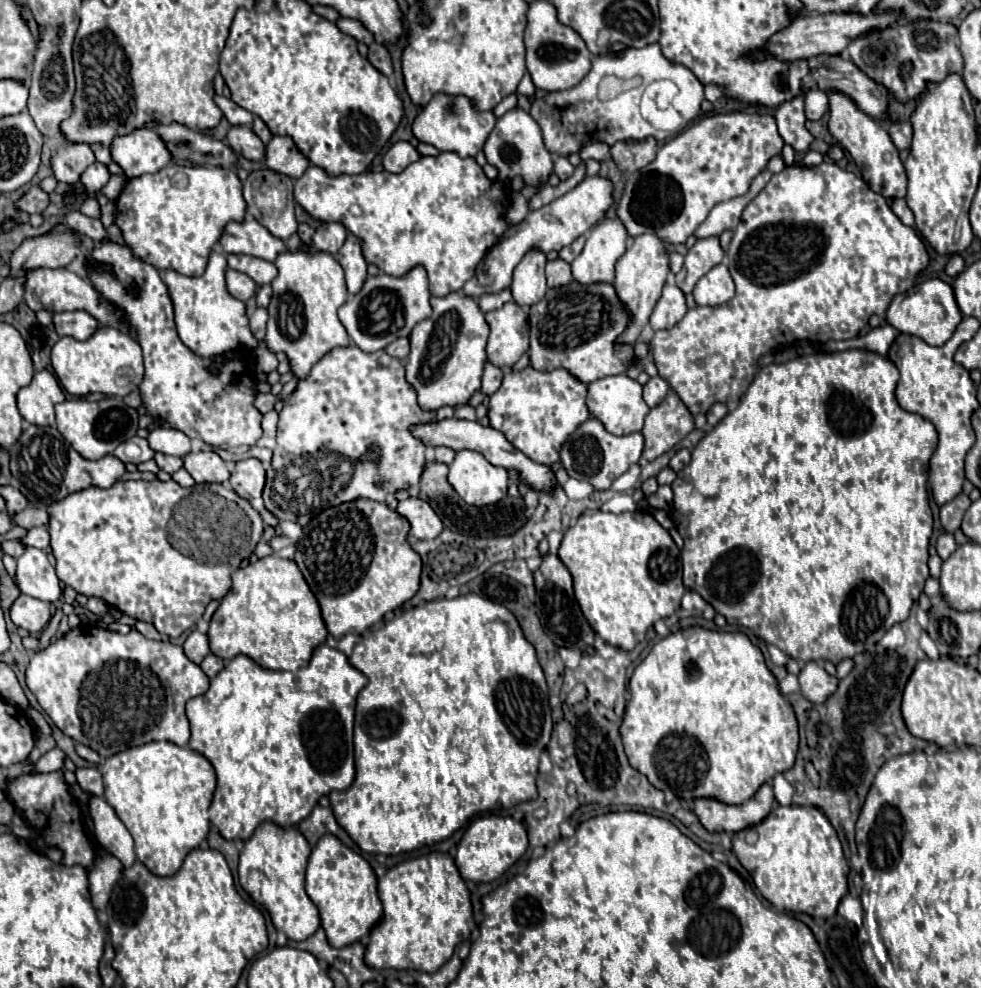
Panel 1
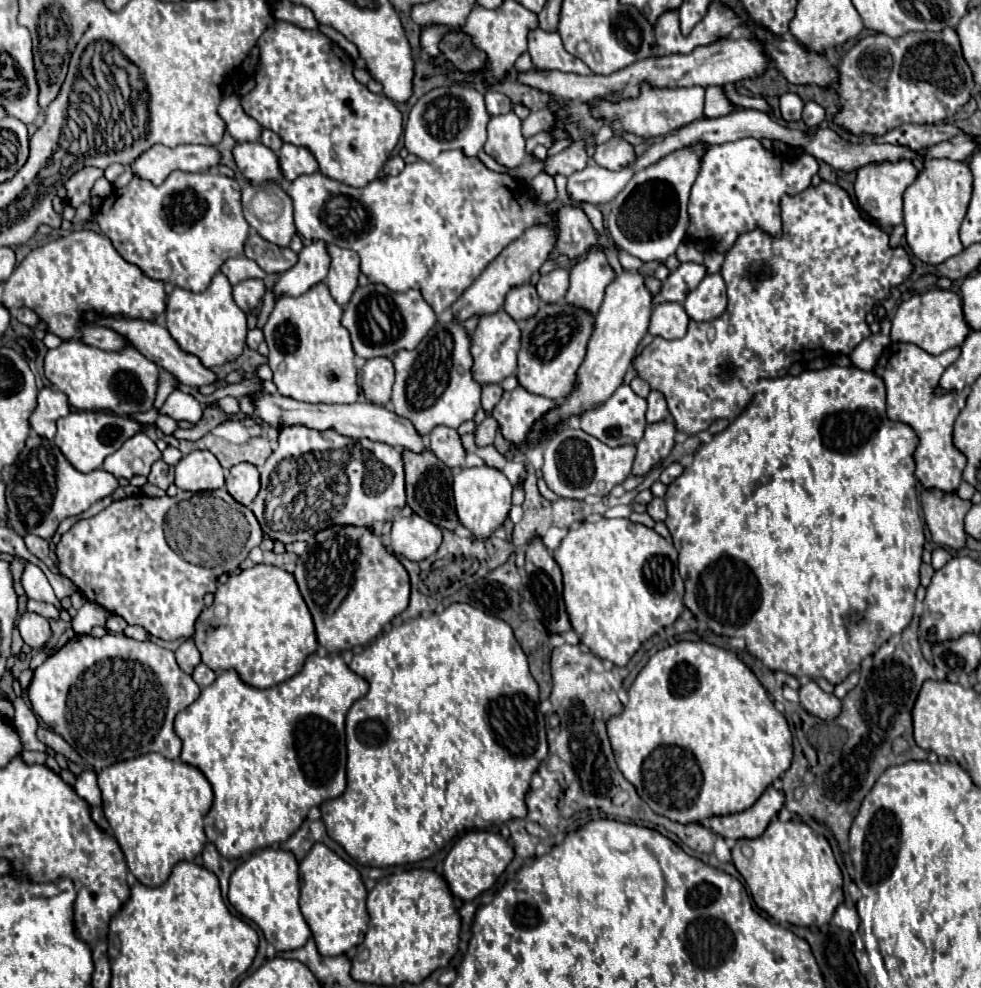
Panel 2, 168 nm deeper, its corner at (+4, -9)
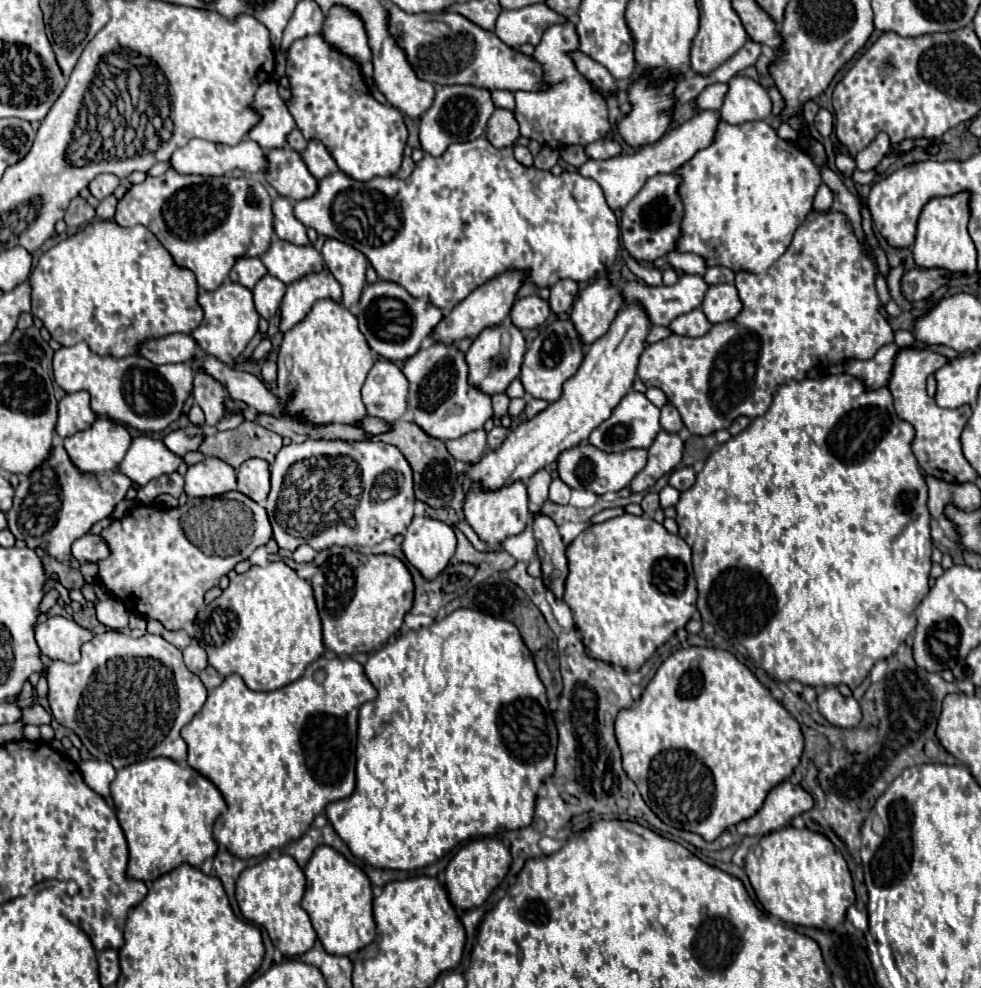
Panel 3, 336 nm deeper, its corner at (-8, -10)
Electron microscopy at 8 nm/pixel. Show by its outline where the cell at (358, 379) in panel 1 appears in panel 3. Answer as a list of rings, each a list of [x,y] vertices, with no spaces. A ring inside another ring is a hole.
[[[305,440],[301,444],[289,444],[283,446],[279,450],[279,454],[275,456],[275,462],[271,466],[271,489],[265,500],[265,510],[269,514],[271,526],[273,526],[273,538],[277,540],[279,548],[283,550],[295,550],[301,544],[309,544],[315,550],[321,548],[329,548],[333,544],[337,546],[365,546],[371,548],[379,542],[383,542],[385,538],[393,538],[395,534],[401,534],[411,518],[413,518],[413,504],[415,504],[415,496],[413,496],[413,474],[411,474],[411,466],[407,464],[405,456],[399,452],[399,448],[383,444],[383,442],[371,442],[371,440],[361,440],[361,442],[345,442],[345,440]]]

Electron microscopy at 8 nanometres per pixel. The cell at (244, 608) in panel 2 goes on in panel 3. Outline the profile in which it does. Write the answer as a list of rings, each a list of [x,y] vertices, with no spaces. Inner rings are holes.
[[[269,562],[269,566],[265,568],[251,566],[245,574],[239,574],[235,580],[231,580],[215,602],[201,608],[195,620],[195,630],[197,642],[209,656],[209,664],[221,676],[239,674],[251,690],[271,692],[299,680],[305,668],[325,652],[313,588],[307,580],[299,578],[295,570],[291,570],[285,562]]]

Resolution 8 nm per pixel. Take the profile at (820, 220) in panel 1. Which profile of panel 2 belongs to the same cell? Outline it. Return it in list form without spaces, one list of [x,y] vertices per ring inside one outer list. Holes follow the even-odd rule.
[[[821,181],[819,187],[807,187],[795,197],[785,195],[783,209],[783,235],[775,239],[759,229],[749,231],[737,239],[731,251],[725,255],[721,277],[725,279],[729,293],[727,311],[713,323],[691,321],[687,335],[667,341],[655,337],[635,359],[633,369],[645,379],[651,389],[659,391],[667,399],[669,413],[679,433],[695,435],[709,429],[717,419],[737,419],[755,395],[757,383],[747,383],[743,375],[745,361],[751,365],[751,379],[785,377],[793,363],[807,363],[831,353],[851,355],[851,351],[871,335],[865,315],[889,297],[891,287],[903,283],[913,267],[907,251],[889,247],[889,235],[873,221],[865,219],[849,193],[841,187]],[[725,367],[725,371],[723,371]],[[721,375],[731,379],[721,379]]]

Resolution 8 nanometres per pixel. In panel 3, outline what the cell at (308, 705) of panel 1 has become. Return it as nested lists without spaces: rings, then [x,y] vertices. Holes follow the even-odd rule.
[[[321,656],[319,660],[315,660],[313,664],[309,664],[307,666],[307,672],[303,674],[303,678],[299,678],[299,680],[295,680],[295,682],[279,688],[279,690],[273,690],[273,692],[255,692],[255,690],[249,690],[239,674],[227,676],[219,688],[215,688],[213,692],[209,692],[209,698],[207,698],[205,706],[181,730],[181,736],[183,736],[183,740],[189,746],[189,758],[187,758],[189,766],[195,768],[197,772],[201,772],[205,778],[209,778],[219,788],[219,792],[223,794],[223,798],[227,802],[227,812],[215,820],[215,828],[213,828],[213,834],[215,834],[217,844],[225,846],[233,856],[237,856],[241,860],[269,854],[271,850],[285,848],[291,840],[301,838],[311,828],[313,818],[317,814],[321,814],[329,802],[335,802],[335,800],[341,800],[341,798],[351,796],[353,790],[355,790],[357,710],[359,710],[361,704],[365,704],[369,700],[375,700],[375,696],[377,696],[377,690],[373,688],[373,684],[365,676],[363,666],[359,662],[355,662],[353,658],[325,658],[325,656]],[[317,672],[323,672],[323,680],[319,680],[319,682],[315,680],[315,674]]]

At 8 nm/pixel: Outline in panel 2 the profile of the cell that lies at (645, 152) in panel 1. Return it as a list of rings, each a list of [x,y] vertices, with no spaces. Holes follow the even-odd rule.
[[[613,137],[609,139],[607,143],[601,143],[595,147],[595,153],[593,153],[593,161],[605,169],[621,169],[623,165],[629,165],[633,163],[635,159],[635,153],[633,153],[633,147],[621,139],[621,137]]]

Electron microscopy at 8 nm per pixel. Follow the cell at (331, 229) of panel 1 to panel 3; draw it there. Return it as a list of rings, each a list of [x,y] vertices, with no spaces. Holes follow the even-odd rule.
[[[327,268],[321,272],[305,274],[297,282],[291,282],[281,302],[279,330],[285,334],[289,328],[293,328],[321,298],[333,298],[337,302],[341,300],[341,284],[331,276]]]

